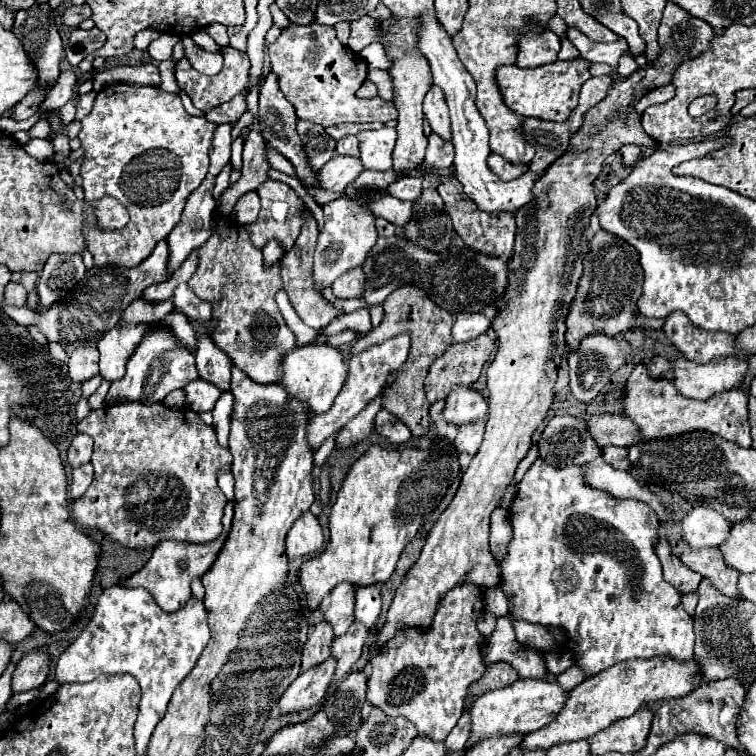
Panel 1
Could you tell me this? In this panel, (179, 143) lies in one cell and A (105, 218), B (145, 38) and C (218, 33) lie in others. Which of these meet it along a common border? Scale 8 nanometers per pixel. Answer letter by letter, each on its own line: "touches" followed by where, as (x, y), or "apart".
A: touches (120, 203)
B: apart
C: apart

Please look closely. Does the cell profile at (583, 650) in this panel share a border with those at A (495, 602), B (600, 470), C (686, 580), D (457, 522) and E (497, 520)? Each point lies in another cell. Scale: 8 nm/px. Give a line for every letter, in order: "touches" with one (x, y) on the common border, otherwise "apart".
A: touches (503, 590)
B: touches (619, 497)
C: touches (661, 569)
D: touches (499, 573)
E: touches (511, 534)

